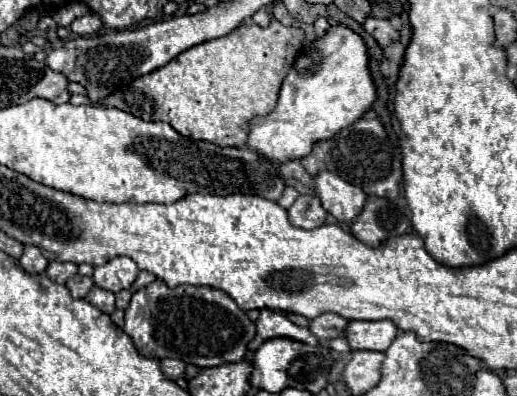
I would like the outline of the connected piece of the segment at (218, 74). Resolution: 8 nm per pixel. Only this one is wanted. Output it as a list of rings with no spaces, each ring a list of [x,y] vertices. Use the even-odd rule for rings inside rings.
[[[273,16],[265,29],[255,23],[247,23],[233,29],[225,37],[217,37],[183,51],[159,71],[139,77],[123,91],[103,99],[103,105],[127,111],[135,117],[141,117],[143,121],[167,121],[175,131],[191,139],[209,141],[219,147],[243,147],[247,145],[249,121],[257,115],[269,115],[275,109],[281,83],[303,43],[305,37],[301,29],[285,27]]]

